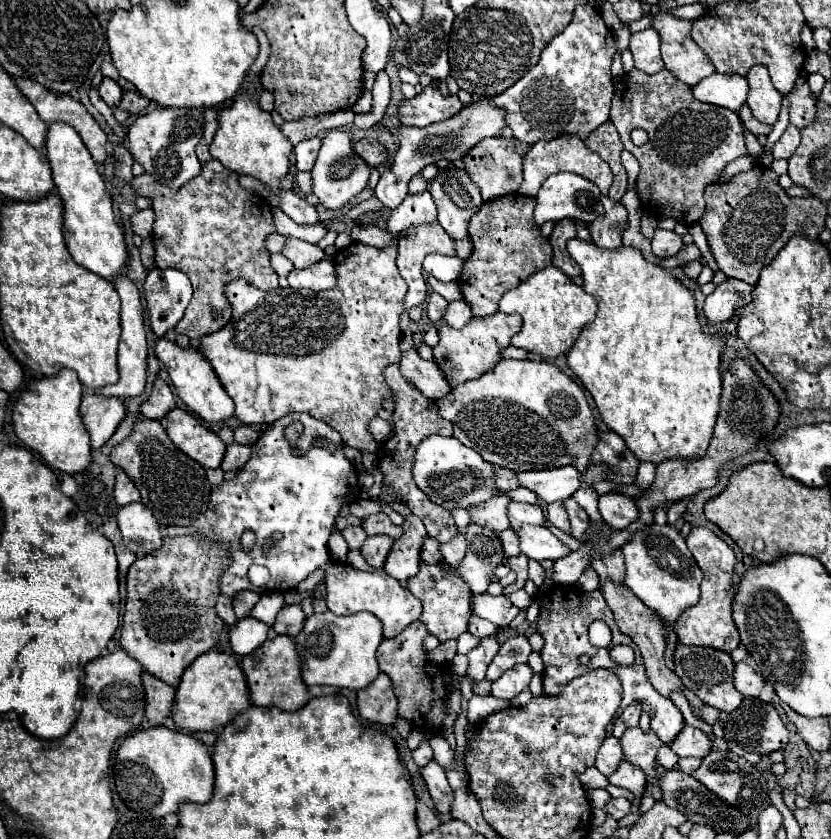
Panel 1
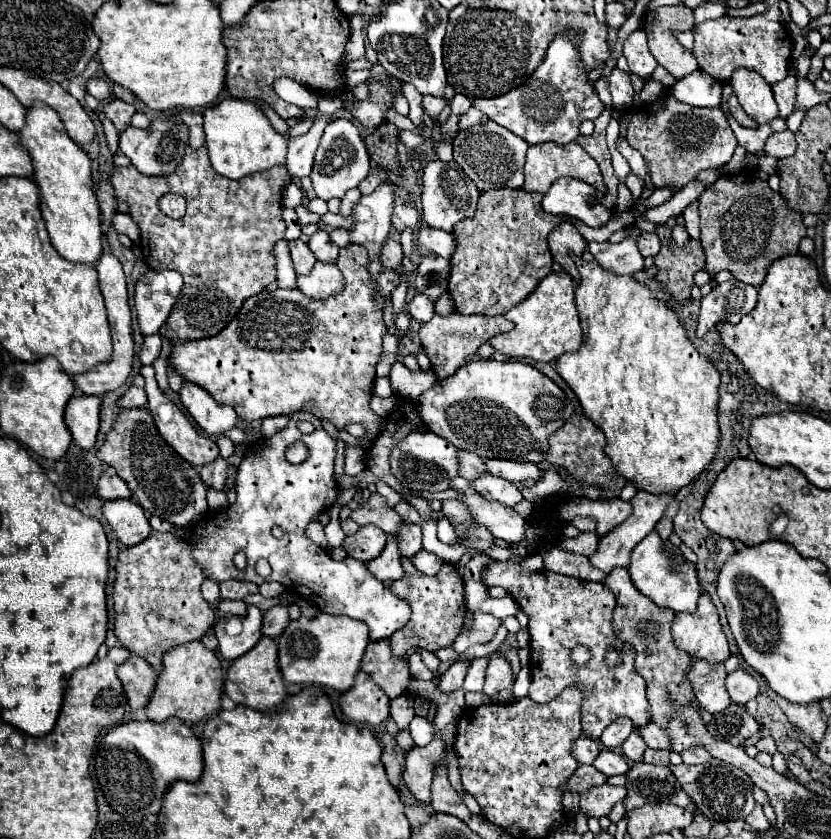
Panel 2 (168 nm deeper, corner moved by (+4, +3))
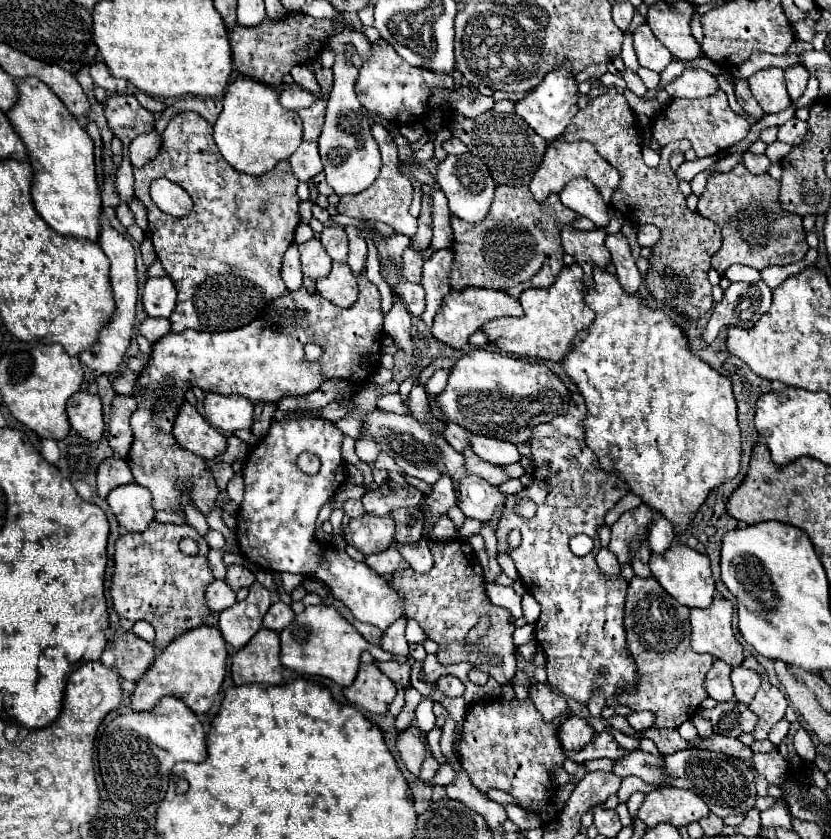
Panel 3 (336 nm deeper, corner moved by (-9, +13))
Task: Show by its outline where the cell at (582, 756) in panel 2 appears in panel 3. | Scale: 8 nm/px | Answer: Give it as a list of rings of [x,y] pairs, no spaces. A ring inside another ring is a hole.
[[[568,717],[558,727],[558,739],[564,751],[578,751],[594,737],[594,729],[580,717]]]

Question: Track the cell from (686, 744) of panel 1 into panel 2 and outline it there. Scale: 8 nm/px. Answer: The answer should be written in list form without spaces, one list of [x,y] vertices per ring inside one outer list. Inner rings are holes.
[[[649,723],[645,727],[639,727],[639,733],[641,733],[643,741],[647,743],[647,747],[651,747],[651,749],[667,749],[669,751],[671,737],[669,737],[667,729],[661,729],[659,725]]]

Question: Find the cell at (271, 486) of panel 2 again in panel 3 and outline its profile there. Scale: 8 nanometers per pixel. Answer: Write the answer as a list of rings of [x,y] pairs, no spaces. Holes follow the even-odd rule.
[[[290,417],[272,423],[264,441],[250,451],[242,473],[246,491],[238,515],[240,551],[252,563],[268,571],[300,573],[324,581],[330,593],[344,603],[358,621],[376,625],[384,631],[404,615],[402,597],[396,595],[390,583],[376,575],[366,563],[356,563],[346,553],[332,553],[330,547],[314,539],[314,523],[322,505],[332,499],[346,481],[340,443],[342,431],[336,429],[332,421]],[[304,451],[320,457],[322,467],[318,475],[310,477],[296,467],[296,457]]]

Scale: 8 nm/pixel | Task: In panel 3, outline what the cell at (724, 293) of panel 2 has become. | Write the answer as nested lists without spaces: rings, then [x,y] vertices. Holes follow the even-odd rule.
[[[764,281],[732,283],[724,291],[724,299],[714,307],[702,339],[710,345],[718,337],[718,333],[728,327],[752,329],[756,321],[770,311],[770,305],[772,291]]]

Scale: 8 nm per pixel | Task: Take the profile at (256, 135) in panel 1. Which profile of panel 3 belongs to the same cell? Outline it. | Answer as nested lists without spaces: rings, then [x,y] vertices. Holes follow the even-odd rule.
[[[238,77],[224,95],[224,109],[214,125],[214,141],[222,157],[238,171],[262,175],[276,163],[288,159],[302,143],[302,121],[296,111],[280,105],[280,89]]]

